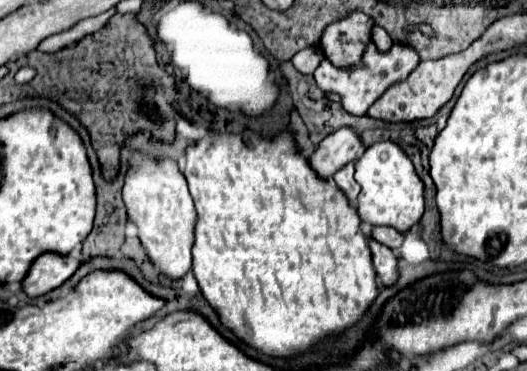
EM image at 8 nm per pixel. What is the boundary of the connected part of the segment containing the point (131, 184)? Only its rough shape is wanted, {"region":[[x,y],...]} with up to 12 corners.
{"region":[[133,151],[123,201],[151,265],[191,271],[197,221],[171,159]]}

